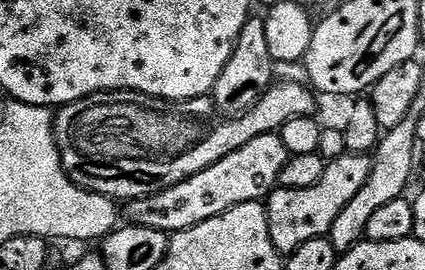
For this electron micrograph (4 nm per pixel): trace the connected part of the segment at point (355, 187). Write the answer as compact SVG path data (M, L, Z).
M342 155L340 159L328 162L325 173L317 185L309 185L309 189L285 189L279 187L271 192L265 200L269 233L273 237L273 245L281 253L295 251L305 241L322 239L330 236L333 221L365 189L365 181L371 176L371 155Z

